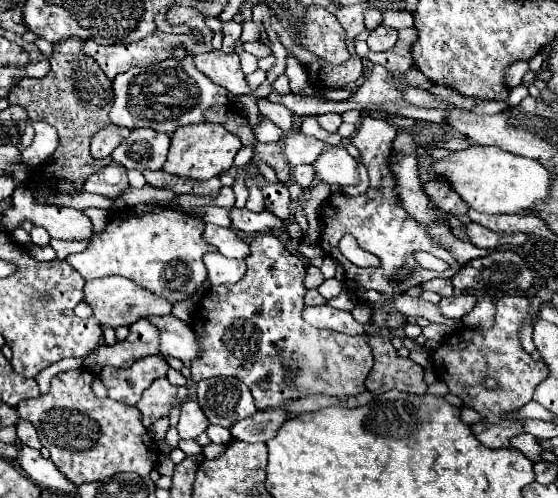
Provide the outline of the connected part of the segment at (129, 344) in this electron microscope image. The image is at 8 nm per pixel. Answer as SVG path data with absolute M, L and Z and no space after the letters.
M140 319L130 327L130 335L124 341L112 347L100 347L84 357L84 367L130 367L136 359L146 355L160 355L158 341L160 333L156 333L156 327L148 319Z

